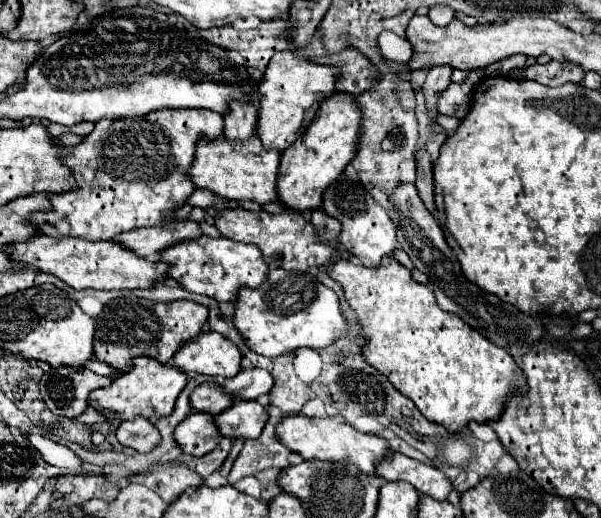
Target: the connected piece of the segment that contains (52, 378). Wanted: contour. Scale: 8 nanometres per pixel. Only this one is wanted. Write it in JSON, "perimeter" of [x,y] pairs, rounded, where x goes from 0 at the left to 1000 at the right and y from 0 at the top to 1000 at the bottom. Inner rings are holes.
{"perimeter":[[[92,708],[65,736],[72,774],[92,801],[128,809],[148,782],[148,759],[185,743],[185,728],[161,724],[141,708]]]}

